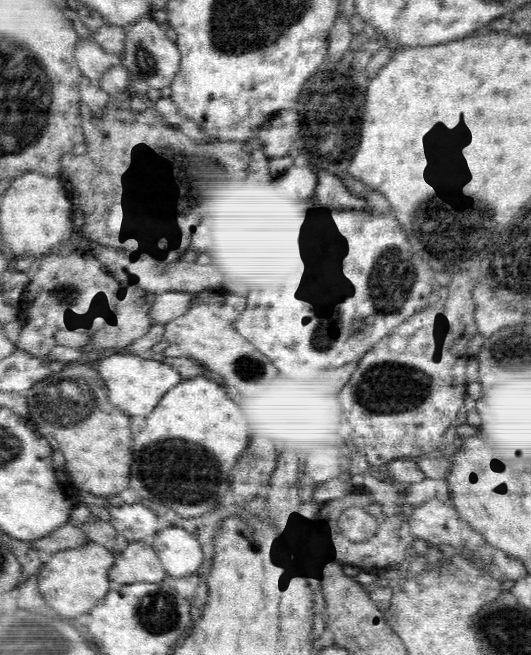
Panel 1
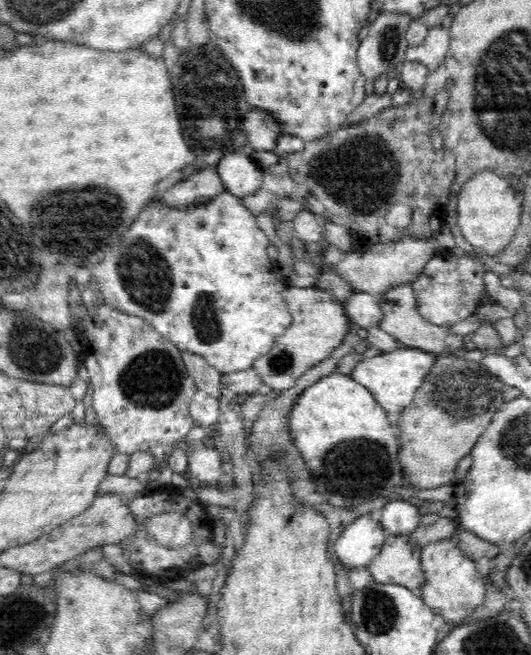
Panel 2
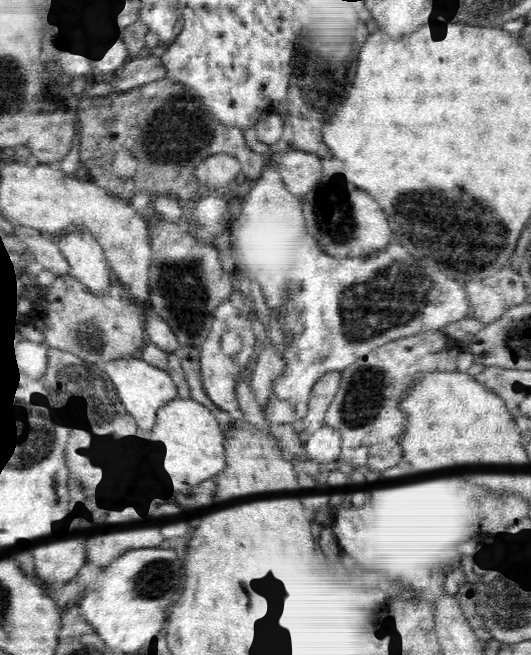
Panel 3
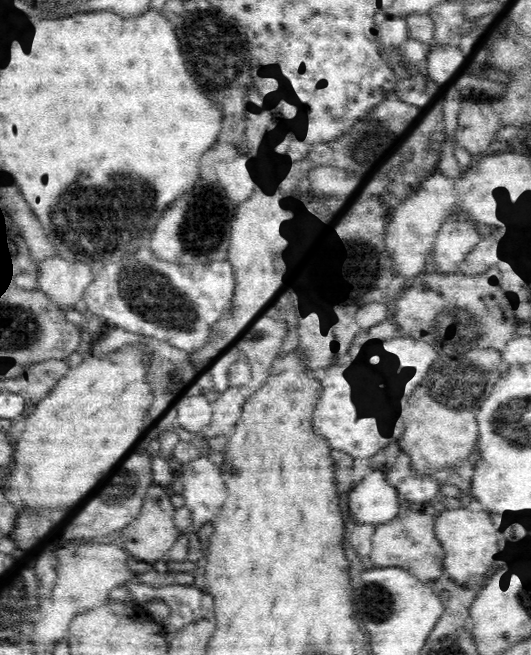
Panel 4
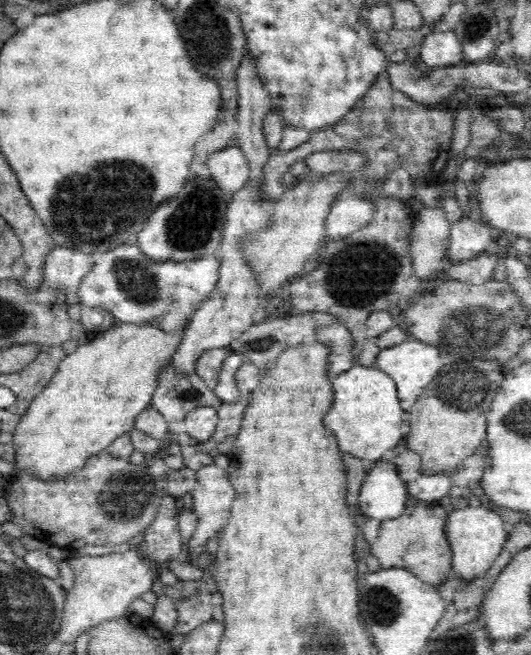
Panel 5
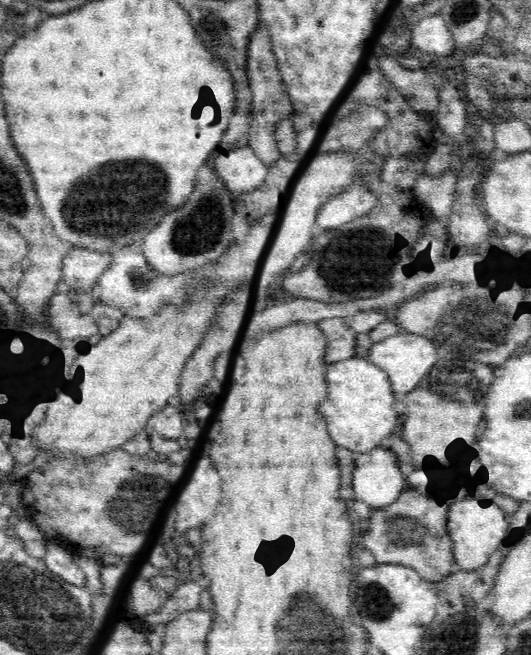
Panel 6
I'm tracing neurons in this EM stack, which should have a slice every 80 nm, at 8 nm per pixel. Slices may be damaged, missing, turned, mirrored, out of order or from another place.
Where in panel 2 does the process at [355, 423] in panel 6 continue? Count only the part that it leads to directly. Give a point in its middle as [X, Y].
[339, 428]

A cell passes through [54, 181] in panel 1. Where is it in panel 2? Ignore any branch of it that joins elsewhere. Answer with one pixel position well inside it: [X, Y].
[488, 214]

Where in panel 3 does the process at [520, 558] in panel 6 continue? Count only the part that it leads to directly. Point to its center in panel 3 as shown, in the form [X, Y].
[5, 611]

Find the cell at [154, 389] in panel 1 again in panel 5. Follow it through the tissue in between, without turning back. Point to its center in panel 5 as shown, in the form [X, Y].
[414, 364]

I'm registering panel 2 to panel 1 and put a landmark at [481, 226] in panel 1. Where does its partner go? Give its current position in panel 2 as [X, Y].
[43, 224]

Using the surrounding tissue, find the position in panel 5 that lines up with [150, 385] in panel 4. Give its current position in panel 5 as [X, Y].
[142, 378]

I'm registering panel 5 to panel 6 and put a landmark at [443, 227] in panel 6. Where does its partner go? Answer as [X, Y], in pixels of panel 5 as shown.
[449, 230]

